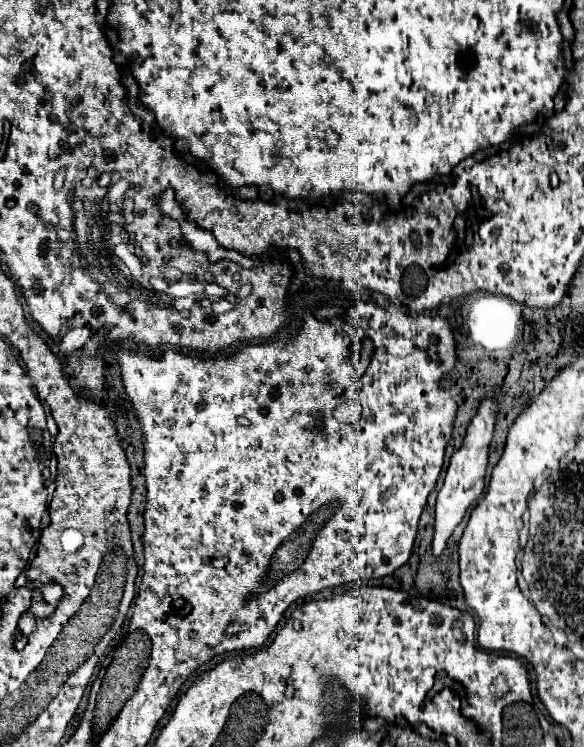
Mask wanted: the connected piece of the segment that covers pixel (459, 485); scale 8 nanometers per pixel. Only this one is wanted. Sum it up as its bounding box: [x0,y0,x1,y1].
[432,398,496,556]

